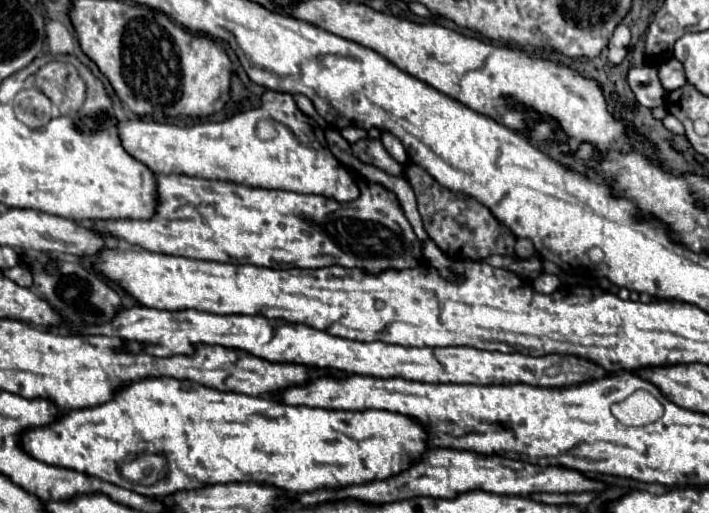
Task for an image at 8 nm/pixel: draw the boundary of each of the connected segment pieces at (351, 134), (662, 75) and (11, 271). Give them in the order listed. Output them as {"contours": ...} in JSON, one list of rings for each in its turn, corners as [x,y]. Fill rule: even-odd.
{"contours":[[[[345,127],[345,129],[341,129],[339,133],[347,139],[347,143],[349,143],[349,145],[353,145],[355,141],[359,141],[359,139],[365,139],[365,137],[367,137],[367,131],[363,131],[363,129],[359,129],[359,127]]],[[[675,57],[667,59],[665,63],[659,65],[659,81],[665,91],[673,91],[673,89],[683,87],[687,83],[687,79],[683,75],[683,65]]],[[[15,265],[15,267],[9,267],[9,269],[1,269],[1,271],[3,271],[3,275],[5,275],[7,279],[15,281],[15,283],[21,285],[21,287],[31,287],[31,285],[33,285],[31,273],[29,273],[25,267],[21,267],[21,265]]]]}

